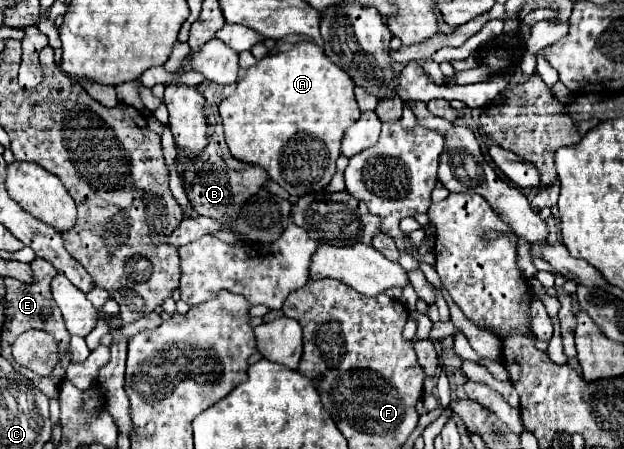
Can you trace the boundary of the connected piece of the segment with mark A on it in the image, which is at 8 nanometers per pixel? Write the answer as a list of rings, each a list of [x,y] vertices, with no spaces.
[[[299,41],[295,43],[289,51],[281,51],[281,53],[275,53],[275,55],[267,55],[263,57],[261,61],[257,61],[257,65],[249,67],[243,71],[243,77],[237,81],[237,89],[231,97],[227,97],[221,105],[219,105],[219,115],[223,119],[223,129],[225,129],[225,141],[229,145],[229,151],[231,155],[235,155],[239,161],[245,161],[245,163],[255,163],[255,165],[261,165],[265,171],[269,171],[269,177],[273,181],[277,181],[289,195],[307,195],[307,193],[315,193],[319,189],[323,189],[331,177],[335,175],[335,161],[337,157],[341,155],[341,137],[345,133],[345,129],[359,119],[359,107],[357,107],[357,101],[355,101],[355,95],[353,95],[353,83],[351,83],[351,77],[341,71],[335,63],[331,63],[331,59],[327,59],[327,55],[323,53],[323,49],[313,43],[313,41]]]

